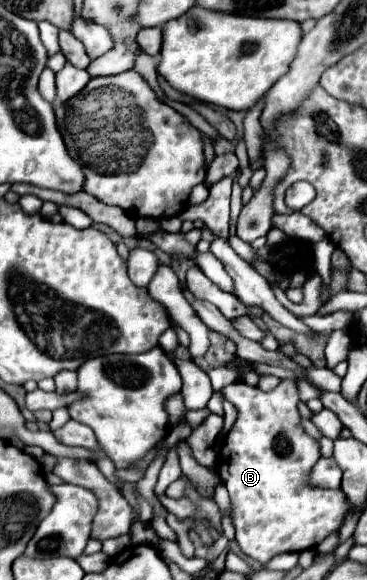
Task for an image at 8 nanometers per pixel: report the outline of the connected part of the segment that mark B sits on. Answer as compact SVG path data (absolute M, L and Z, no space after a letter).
M281 380L271 392L263 392L257 386L237 381L222 389L225 399L239 410L239 418L223 440L219 454L219 476L229 490L229 516L235 526L235 540L243 554L267 564L273 556L283 552L301 552L323 542L331 532L341 528L349 502L341 489L323 489L309 484L309 474L315 462L321 458L319 444L301 428L301 416L297 410L299 392L295 382Z

